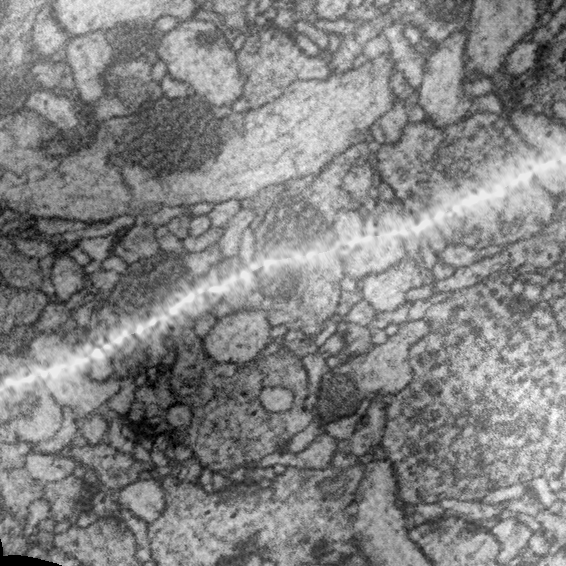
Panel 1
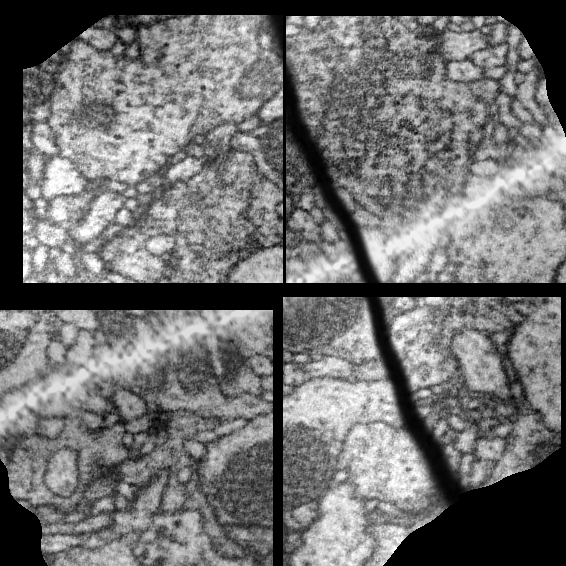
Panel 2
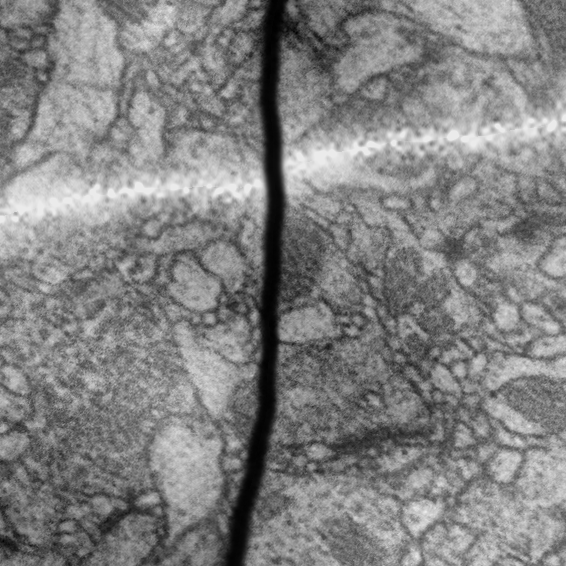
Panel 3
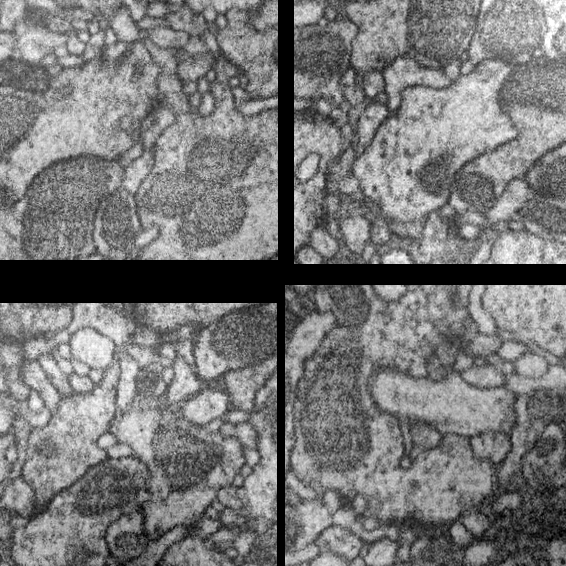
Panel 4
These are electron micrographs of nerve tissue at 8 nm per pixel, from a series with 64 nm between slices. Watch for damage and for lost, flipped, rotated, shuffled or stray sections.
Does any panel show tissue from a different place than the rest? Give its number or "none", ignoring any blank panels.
4

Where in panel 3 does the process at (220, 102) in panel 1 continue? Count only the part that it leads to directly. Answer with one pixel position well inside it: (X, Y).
(380, 42)

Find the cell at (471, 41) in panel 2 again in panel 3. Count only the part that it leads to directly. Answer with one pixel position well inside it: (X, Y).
(5, 406)

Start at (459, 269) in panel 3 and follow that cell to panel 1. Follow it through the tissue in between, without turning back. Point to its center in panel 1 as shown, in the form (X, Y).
(103, 280)

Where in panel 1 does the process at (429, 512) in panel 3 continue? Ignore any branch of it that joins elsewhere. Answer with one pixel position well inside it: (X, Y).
(145, 500)

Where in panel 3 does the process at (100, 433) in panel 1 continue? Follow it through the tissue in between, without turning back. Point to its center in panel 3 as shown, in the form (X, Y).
(463, 435)

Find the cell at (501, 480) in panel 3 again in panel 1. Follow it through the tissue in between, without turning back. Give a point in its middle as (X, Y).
(46, 468)

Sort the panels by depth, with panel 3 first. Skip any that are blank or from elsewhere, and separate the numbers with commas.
3, 2, 1

